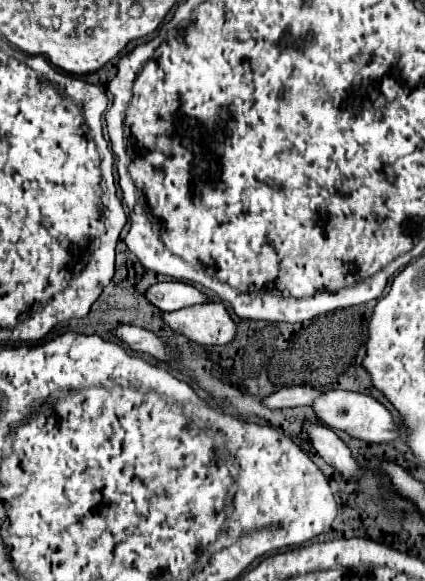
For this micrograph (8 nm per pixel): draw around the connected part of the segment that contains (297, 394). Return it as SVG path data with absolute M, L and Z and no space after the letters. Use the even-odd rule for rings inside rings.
M291 386L291 388L281 388L273 392L271 396L263 398L263 406L269 410L277 408L293 408L293 406L309 406L313 398L317 398L321 392L311 388L311 386Z

